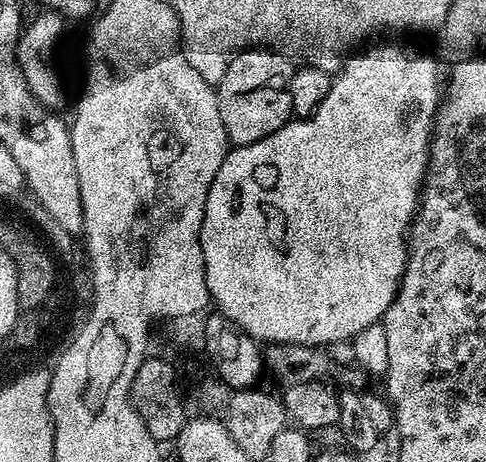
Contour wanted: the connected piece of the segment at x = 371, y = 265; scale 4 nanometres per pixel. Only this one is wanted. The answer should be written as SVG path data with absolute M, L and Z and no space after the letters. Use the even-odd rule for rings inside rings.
M374 45L371 49L363 48L363 53L355 52L347 56L341 69L330 82L328 95L324 95L324 103L316 107L310 117L299 117L286 122L280 131L268 135L251 145L239 145L231 148L226 154L224 163L220 163L220 171L216 171L216 179L212 179L212 187L208 187L208 195L204 203L204 219L200 227L200 247L204 251L204 271L206 282L210 292L210 300L216 306L217 312L224 314L232 323L236 323L242 332L247 333L259 343L277 343L280 345L313 345L315 347L328 347L337 341L348 341L355 337L364 327L376 325L381 322L382 316L388 311L392 299L398 290L398 284L402 278L402 272L406 266L406 254L408 252L408 230L410 222L414 220L414 214L418 212L418 202L422 191L422 183L426 179L426 167L430 163L430 138L434 131L434 119L438 115L440 102L444 96L444 73L438 70L438 65L426 53L417 53L406 45Z

